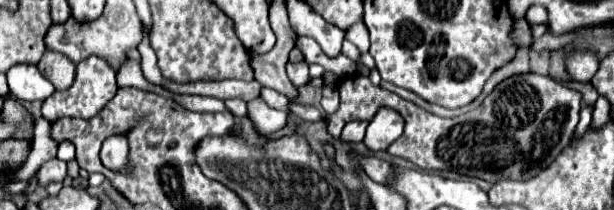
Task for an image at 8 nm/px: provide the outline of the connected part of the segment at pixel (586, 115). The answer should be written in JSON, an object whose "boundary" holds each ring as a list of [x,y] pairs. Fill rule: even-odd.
{"boundary":[[[584,105],[584,107],[582,107],[580,123],[578,123],[576,131],[574,131],[574,137],[576,137],[576,139],[578,139],[580,135],[584,135],[584,133],[586,133],[586,129],[588,129],[588,125],[592,123],[592,111],[594,111],[594,107],[592,107],[592,105]]]}

